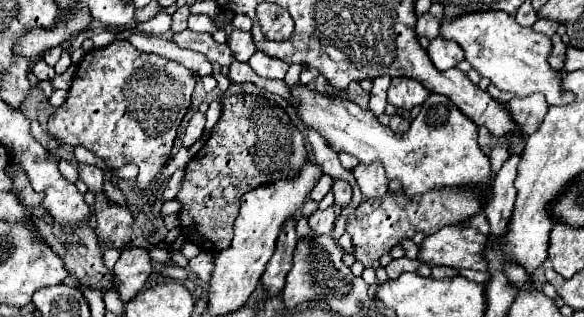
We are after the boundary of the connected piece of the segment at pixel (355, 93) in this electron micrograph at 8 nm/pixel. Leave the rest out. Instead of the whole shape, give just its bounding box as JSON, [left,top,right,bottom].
[339,82,369,110]

